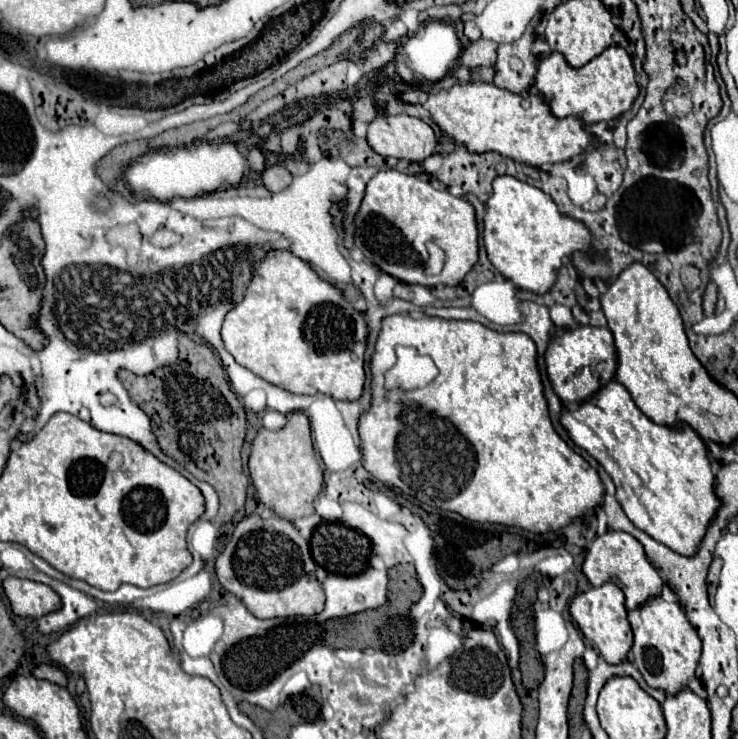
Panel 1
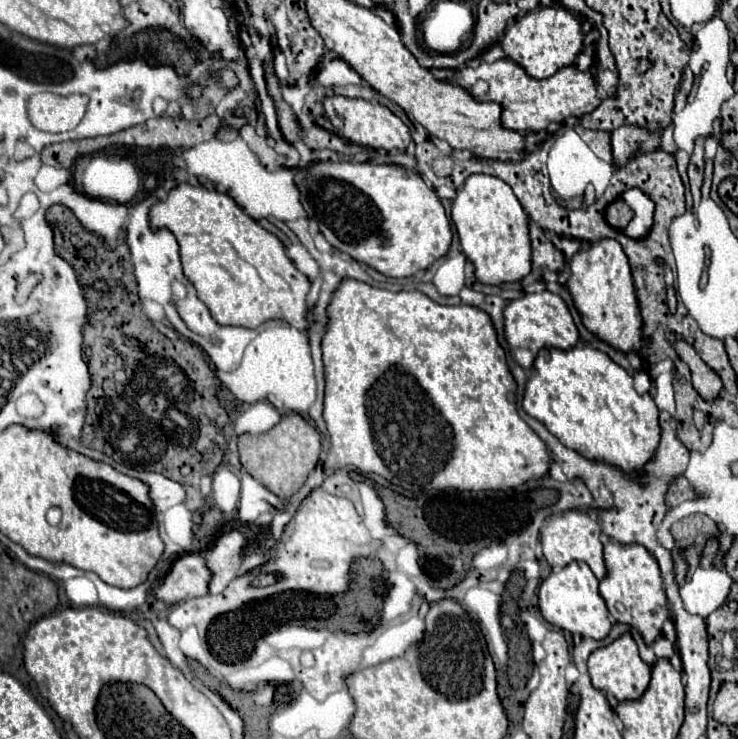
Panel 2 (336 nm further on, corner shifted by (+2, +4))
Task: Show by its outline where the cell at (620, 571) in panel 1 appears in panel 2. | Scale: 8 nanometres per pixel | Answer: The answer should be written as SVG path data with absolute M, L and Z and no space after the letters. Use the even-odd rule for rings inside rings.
M565 512L561 516L551 516L547 518L547 526L541 530L541 544L543 544L543 554L547 562L553 566L553 570L559 570L575 560L587 562L593 574L603 580L607 576L607 566L603 560L603 542L601 542L601 526L597 520L589 518L585 512Z

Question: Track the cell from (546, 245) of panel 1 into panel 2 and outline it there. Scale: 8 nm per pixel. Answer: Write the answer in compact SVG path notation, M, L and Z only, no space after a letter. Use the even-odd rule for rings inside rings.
M473 174L457 190L451 210L463 254L475 264L475 276L483 284L521 282L531 272L529 214L519 204L513 188L495 176Z

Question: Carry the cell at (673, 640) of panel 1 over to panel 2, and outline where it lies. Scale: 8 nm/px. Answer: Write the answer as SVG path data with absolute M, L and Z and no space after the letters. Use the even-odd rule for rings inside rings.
M605 542L605 564L609 572L605 580L601 580L599 592L607 602L609 614L615 622L633 626L643 636L645 644L653 644L663 634L663 622L673 618L655 556L639 544L623 546L617 542Z

